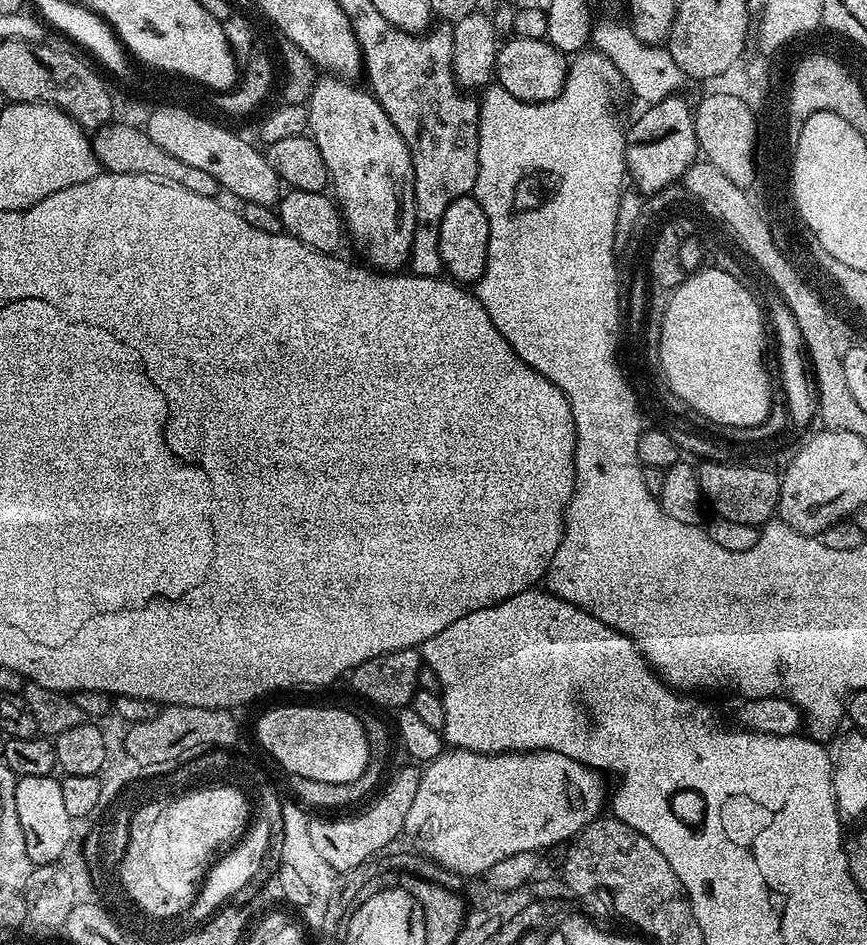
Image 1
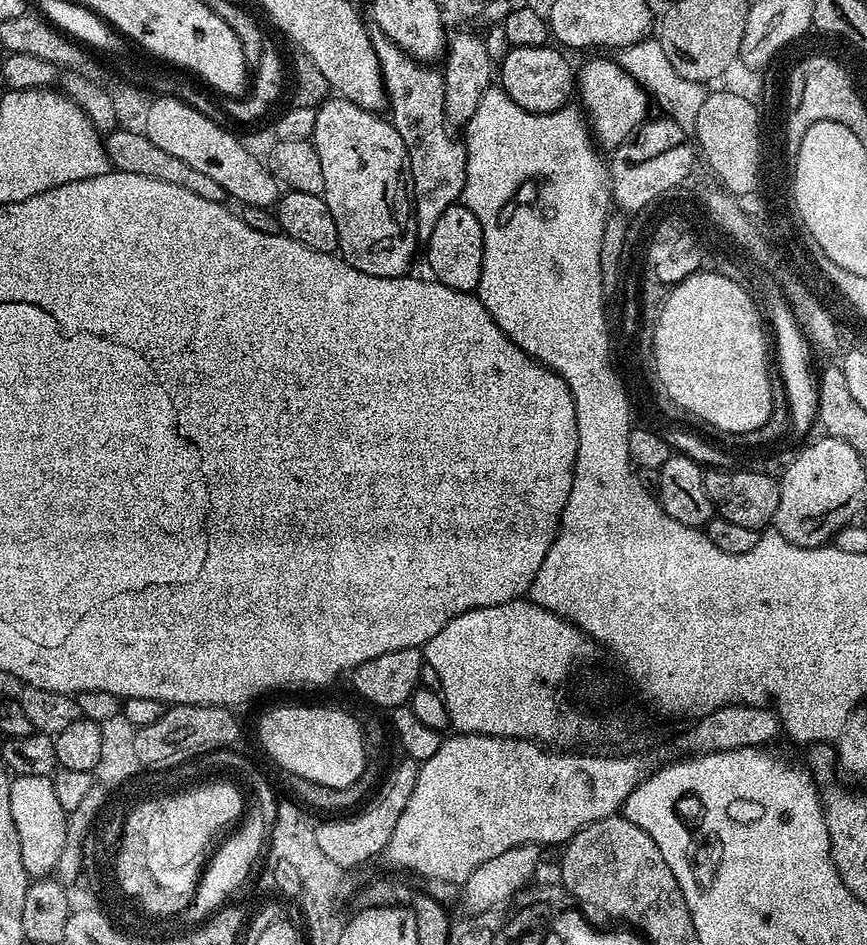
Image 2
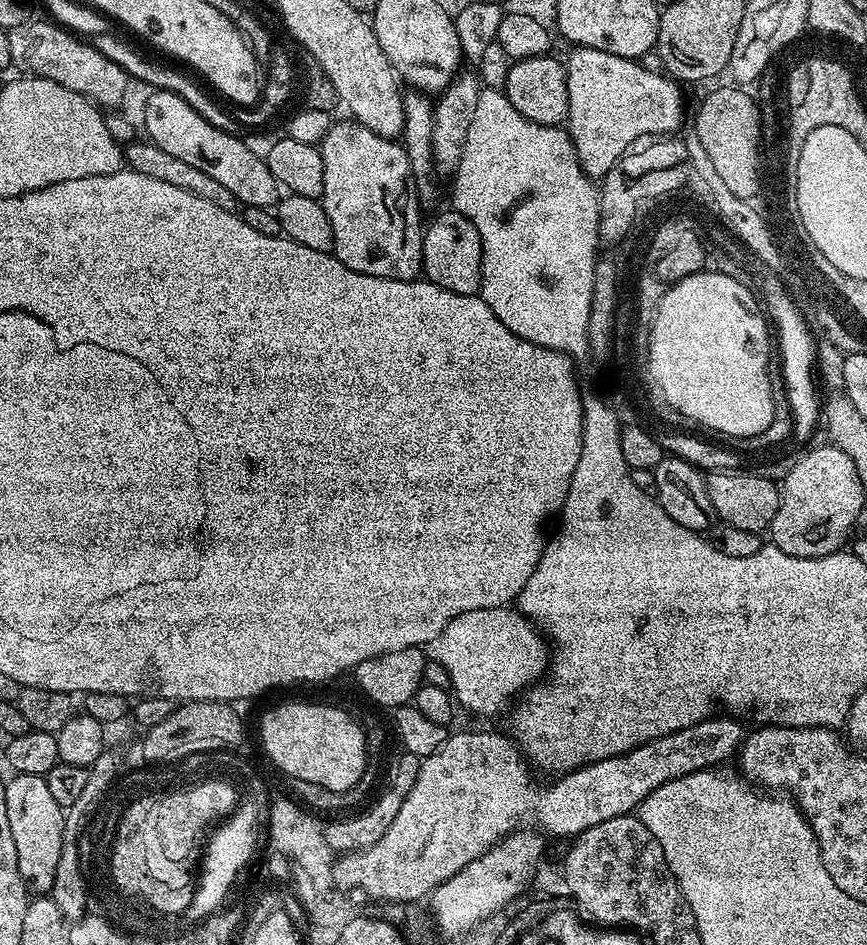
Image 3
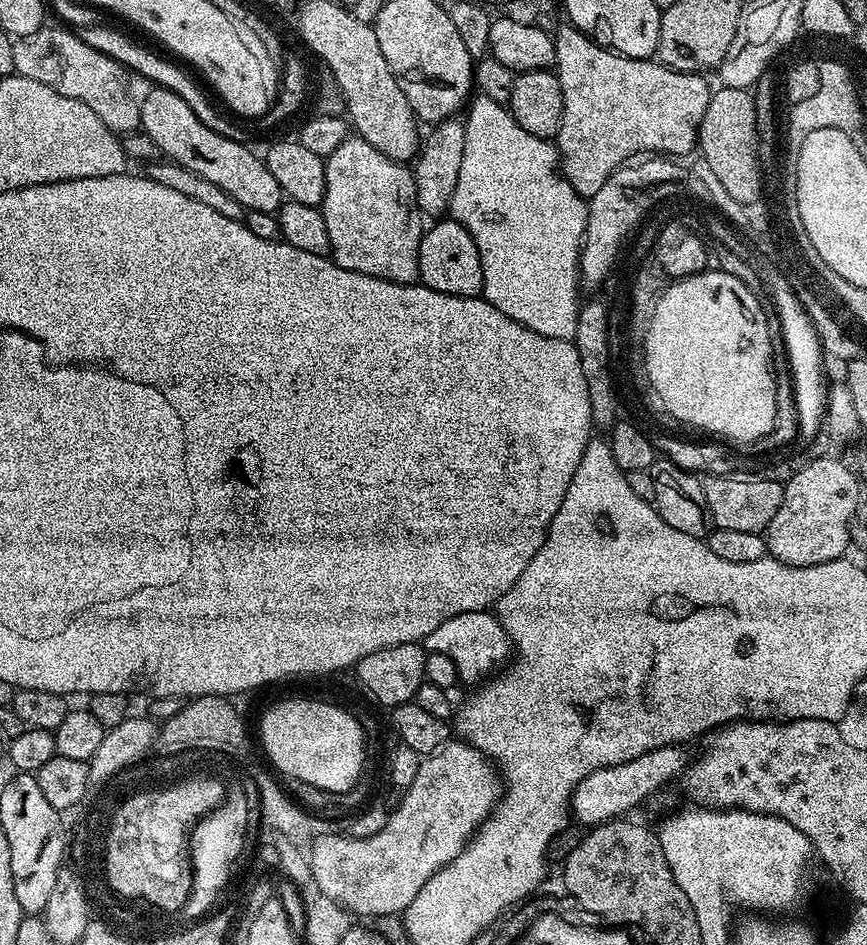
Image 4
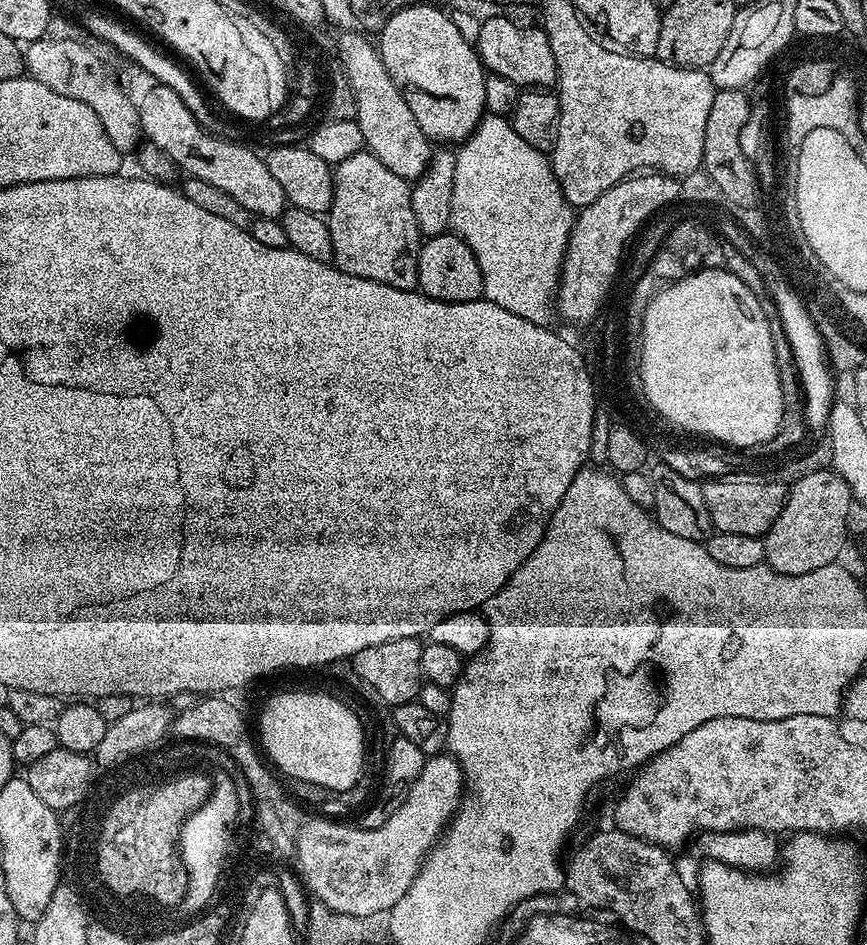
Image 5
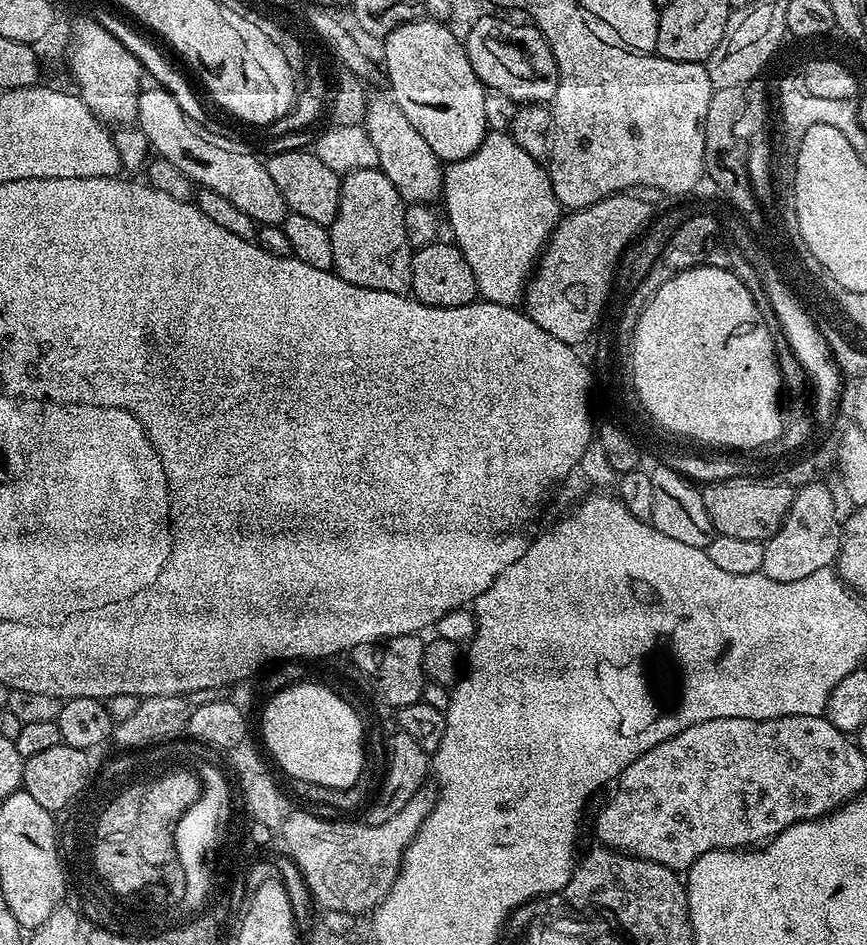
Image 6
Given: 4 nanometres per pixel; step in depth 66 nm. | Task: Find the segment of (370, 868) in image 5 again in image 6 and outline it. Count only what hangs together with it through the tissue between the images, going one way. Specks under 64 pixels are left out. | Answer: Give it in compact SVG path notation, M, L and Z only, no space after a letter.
M428 786L420 788L418 794L414 794L414 798L410 798L410 802L406 802L406 806L390 818L390 822L382 822L382 826L363 822L351 824L348 820L323 820L312 810L292 810L280 827L280 840L287 857L296 856L292 864L295 870L300 871L308 892L315 890L320 900L332 905L332 908L366 908L379 900L381 893L392 883L396 864L402 866L404 852L430 814L433 803L433 789Z

